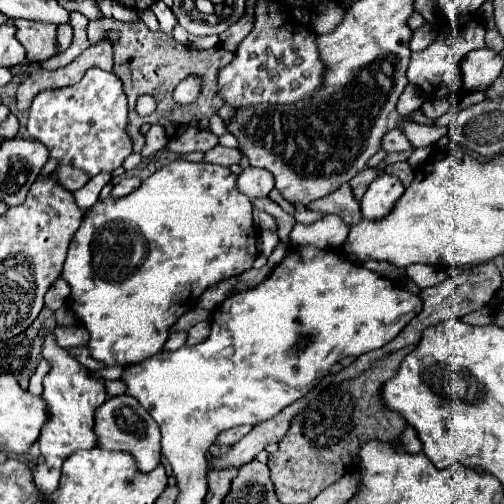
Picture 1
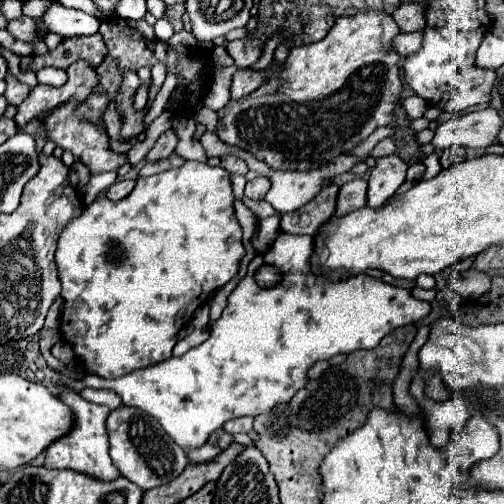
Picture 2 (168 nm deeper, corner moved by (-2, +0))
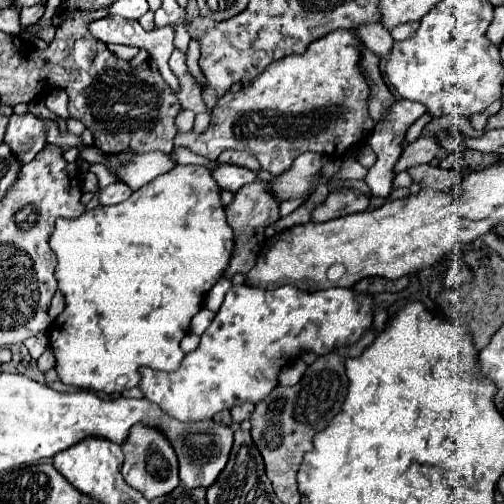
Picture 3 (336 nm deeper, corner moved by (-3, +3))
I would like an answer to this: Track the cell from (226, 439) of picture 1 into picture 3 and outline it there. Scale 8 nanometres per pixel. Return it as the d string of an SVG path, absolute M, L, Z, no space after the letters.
M238 405L238 407L234 407L230 413L232 413L232 419L234 419L236 423L242 423L242 421L250 419L252 411L254 411L254 405Z

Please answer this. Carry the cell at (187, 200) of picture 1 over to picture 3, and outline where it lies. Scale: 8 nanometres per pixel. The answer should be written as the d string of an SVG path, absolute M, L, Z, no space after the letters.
M176 165L118 205L98 205L76 219L56 219L50 247L58 257L58 289L66 297L64 313L48 331L60 381L120 393L138 385L138 369L144 365L156 371L180 367L184 357L180 339L186 335L190 319L202 309L206 293L224 275L234 253L234 233L226 225L220 187L212 171L202 165Z

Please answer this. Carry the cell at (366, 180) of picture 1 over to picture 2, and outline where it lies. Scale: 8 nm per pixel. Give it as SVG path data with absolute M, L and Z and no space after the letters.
M363 178L349 180L339 188L335 216L345 216L353 210L359 210L367 204L367 182Z

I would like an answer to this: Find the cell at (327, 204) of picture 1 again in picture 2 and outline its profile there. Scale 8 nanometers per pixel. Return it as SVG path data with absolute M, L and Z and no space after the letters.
M329 184L303 208L299 208L291 214L283 214L281 224L279 224L281 230L287 234L309 234L309 236L317 234L319 226L325 224L335 212L337 190L339 190L339 186Z

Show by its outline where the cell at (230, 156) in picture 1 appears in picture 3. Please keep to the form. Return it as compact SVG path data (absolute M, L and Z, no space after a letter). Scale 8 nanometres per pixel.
M224 151L218 157L218 161L220 163L230 163L230 165L238 165L238 167L246 167L246 169L250 169L254 173L260 169L260 163L248 151Z

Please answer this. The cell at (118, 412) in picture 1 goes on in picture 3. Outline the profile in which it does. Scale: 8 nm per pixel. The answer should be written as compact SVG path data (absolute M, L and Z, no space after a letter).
M136 423L130 427L126 441L120 445L124 453L124 463L122 463L122 475L128 485L138 489L146 499L162 497L180 483L178 477L178 457L164 433L160 429L148 425L148 423Z

